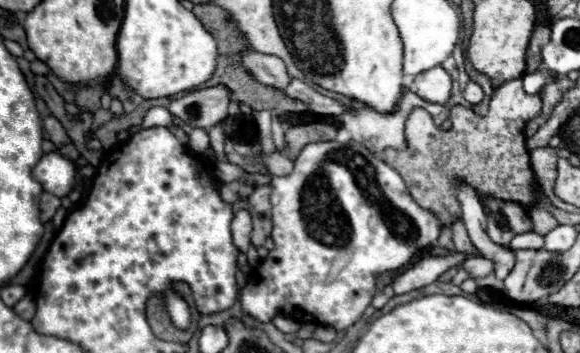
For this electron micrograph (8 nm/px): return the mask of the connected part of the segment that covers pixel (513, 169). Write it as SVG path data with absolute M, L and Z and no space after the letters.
M521 80L503 82L493 92L489 112L485 116L477 116L472 108L465 108L461 104L453 106L450 111L453 126L449 130L435 126L427 110L413 108L405 122L407 146L403 150L389 150L389 160L385 162L405 180L413 200L421 208L435 214L441 224L449 224L453 216L461 216L453 180L465 180L483 198L493 196L529 206L533 232L545 236L557 226L557 220L551 212L537 208L535 178L523 136L525 122L535 118L539 112L541 98L537 94L527 94L521 86Z

